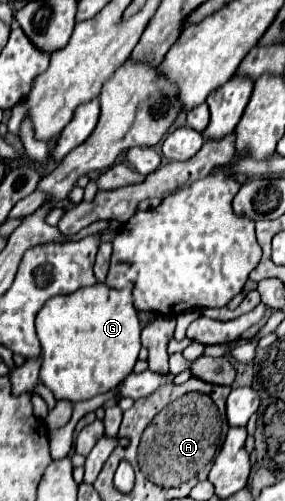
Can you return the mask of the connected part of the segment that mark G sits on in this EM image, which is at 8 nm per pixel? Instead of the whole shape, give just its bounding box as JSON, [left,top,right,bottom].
[36,283,142,403]

